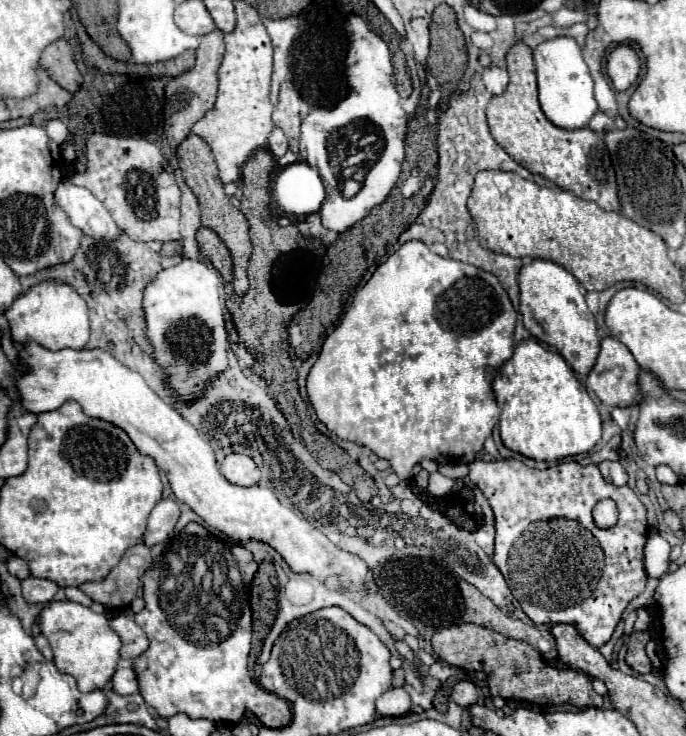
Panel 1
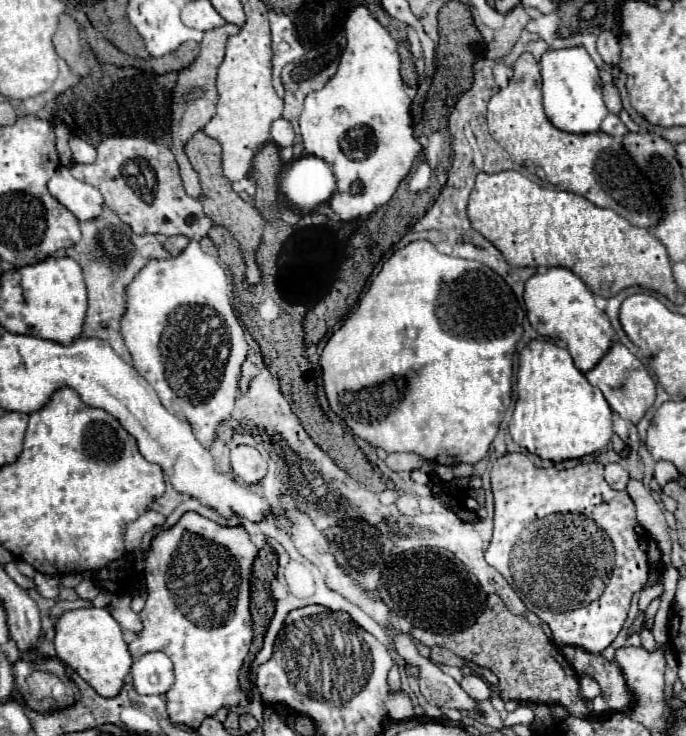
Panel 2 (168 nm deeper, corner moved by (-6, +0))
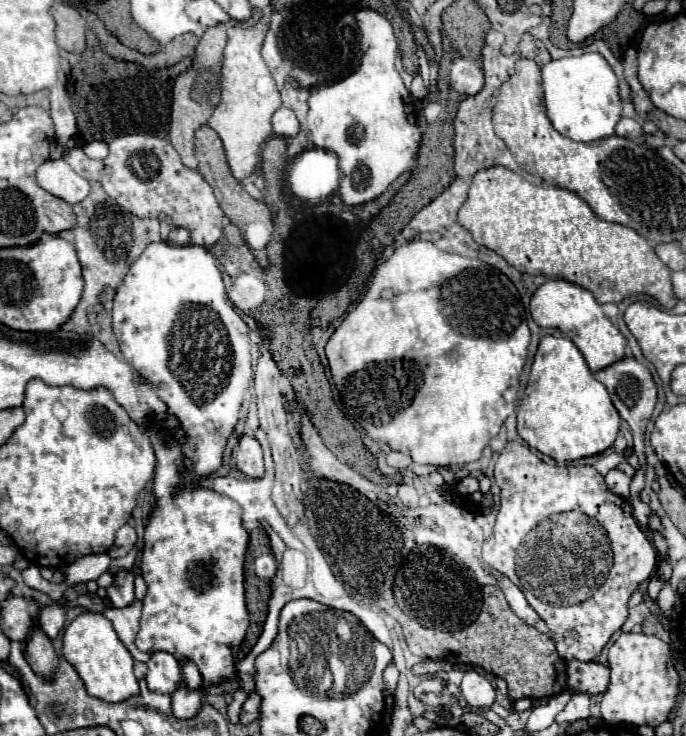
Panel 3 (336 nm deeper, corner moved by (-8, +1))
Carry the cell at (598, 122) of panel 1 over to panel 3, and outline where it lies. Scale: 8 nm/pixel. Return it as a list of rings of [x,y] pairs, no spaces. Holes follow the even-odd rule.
[[[620,118],[618,124],[616,124],[616,134],[624,136],[624,138],[640,138],[642,136],[642,128],[632,118]]]

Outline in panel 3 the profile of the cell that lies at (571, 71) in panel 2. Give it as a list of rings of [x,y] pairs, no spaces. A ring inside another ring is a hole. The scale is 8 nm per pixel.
[[[590,52],[550,60],[546,66],[542,66],[542,82],[548,120],[560,134],[576,142],[592,142],[614,134],[614,126],[622,112],[618,80],[610,64],[600,54]]]

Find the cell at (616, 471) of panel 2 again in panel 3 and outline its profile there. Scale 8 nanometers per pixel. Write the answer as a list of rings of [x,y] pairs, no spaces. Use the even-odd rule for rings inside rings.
[[[610,470],[608,474],[606,474],[606,484],[608,484],[608,488],[614,492],[614,494],[618,494],[618,496],[622,496],[622,498],[628,498],[630,496],[630,478],[624,474],[624,472],[620,472],[620,470]]]

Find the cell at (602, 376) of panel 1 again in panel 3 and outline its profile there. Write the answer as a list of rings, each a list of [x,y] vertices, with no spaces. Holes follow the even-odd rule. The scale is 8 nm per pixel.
[[[626,356],[622,360],[598,370],[594,374],[594,378],[606,386],[606,390],[608,390],[608,394],[612,398],[612,404],[616,406],[618,414],[630,424],[634,442],[642,442],[646,424],[648,424],[648,420],[652,416],[652,410],[656,406],[656,384],[652,380],[650,370],[642,362],[638,362],[634,356]]]

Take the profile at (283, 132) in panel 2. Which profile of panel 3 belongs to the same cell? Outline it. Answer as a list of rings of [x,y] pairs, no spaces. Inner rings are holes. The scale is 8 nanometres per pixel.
[[[280,108],[272,116],[272,128],[274,128],[276,136],[294,138],[298,134],[298,118],[296,118],[296,114],[292,110]]]

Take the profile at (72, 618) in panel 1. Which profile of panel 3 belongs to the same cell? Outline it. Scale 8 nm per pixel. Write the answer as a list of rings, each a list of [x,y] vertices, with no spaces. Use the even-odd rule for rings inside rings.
[[[84,612],[76,616],[64,630],[64,658],[80,674],[88,694],[104,702],[122,702],[138,694],[138,682],[134,676],[134,658],[118,638],[112,622],[102,612]]]

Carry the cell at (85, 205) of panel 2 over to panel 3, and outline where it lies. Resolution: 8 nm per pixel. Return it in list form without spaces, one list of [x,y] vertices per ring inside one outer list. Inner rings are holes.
[[[62,158],[44,162],[36,170],[36,178],[46,192],[66,200],[72,206],[80,204],[90,194],[90,182],[76,174]]]

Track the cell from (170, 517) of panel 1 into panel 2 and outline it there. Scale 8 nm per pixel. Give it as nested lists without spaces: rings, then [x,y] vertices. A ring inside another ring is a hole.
[[[146,511],[144,515],[140,515],[134,523],[130,523],[130,527],[126,527],[126,533],[124,533],[126,551],[134,551],[140,545],[142,535],[146,531],[150,531],[154,525],[162,525],[164,521],[166,521],[166,517],[156,511]]]

